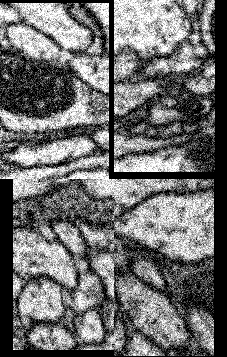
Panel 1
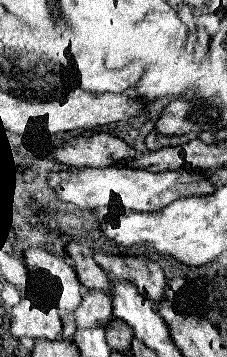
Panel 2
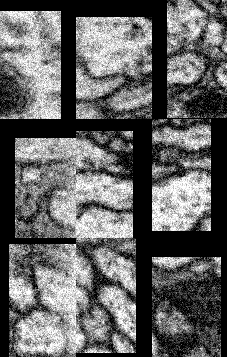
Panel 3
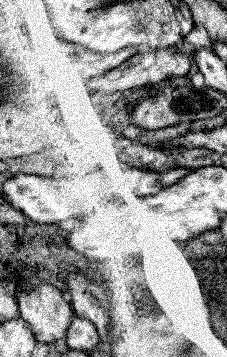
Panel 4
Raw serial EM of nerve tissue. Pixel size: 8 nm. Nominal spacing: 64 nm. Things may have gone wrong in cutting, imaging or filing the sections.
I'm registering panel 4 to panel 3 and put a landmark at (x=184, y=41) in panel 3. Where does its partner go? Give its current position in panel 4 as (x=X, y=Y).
(x=179, y=35)

